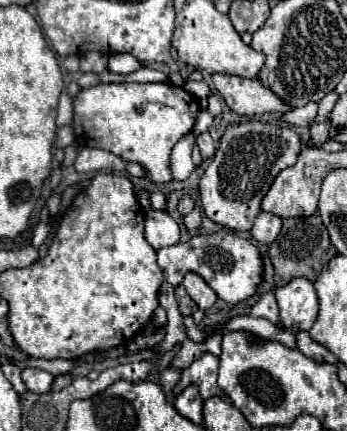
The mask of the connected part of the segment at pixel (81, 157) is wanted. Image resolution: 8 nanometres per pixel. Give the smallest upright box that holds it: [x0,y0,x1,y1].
[74,147,144,177]

